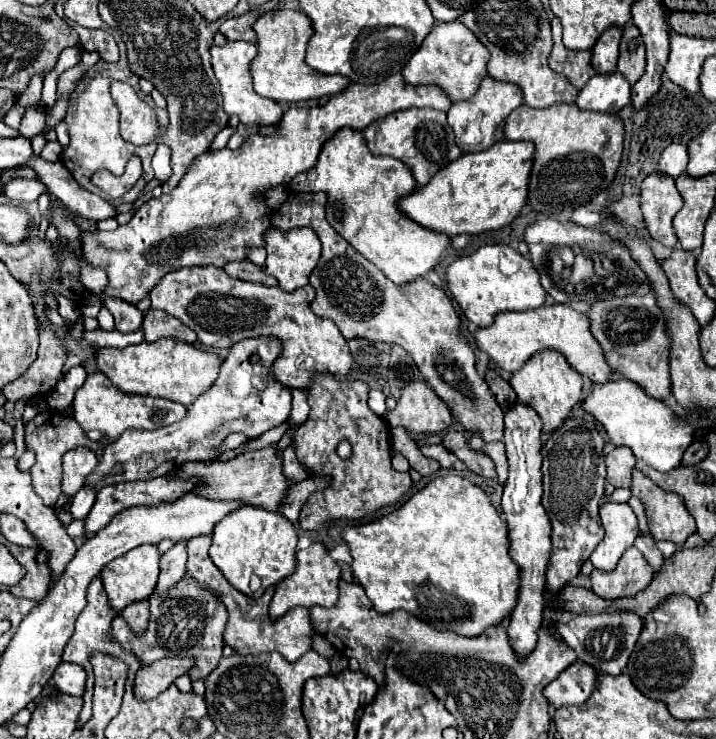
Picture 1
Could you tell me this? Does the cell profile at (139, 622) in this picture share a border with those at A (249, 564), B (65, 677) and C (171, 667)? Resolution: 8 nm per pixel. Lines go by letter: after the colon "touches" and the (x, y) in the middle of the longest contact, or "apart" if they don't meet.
A: apart
B: apart
C: apart

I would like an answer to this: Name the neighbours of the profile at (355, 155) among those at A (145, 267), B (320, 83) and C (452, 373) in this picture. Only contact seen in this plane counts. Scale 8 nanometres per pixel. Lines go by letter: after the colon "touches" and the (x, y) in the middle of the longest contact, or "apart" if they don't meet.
A: touches (322, 147)
B: apart
C: touches (357, 250)

